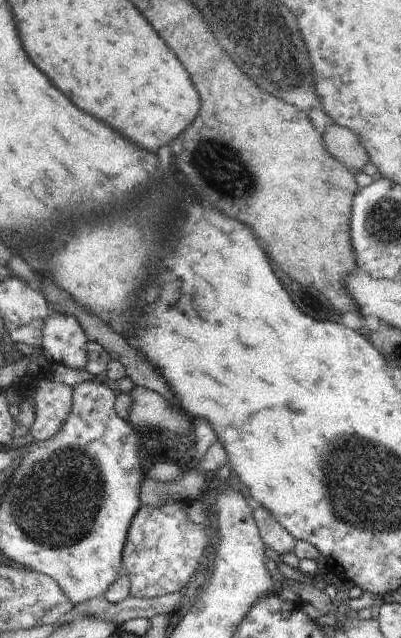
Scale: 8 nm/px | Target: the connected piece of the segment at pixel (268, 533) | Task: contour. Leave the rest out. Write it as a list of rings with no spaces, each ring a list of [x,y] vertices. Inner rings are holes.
[[[264,505],[254,511],[266,545],[271,546],[279,555],[295,552],[298,538],[279,522],[277,516]]]

